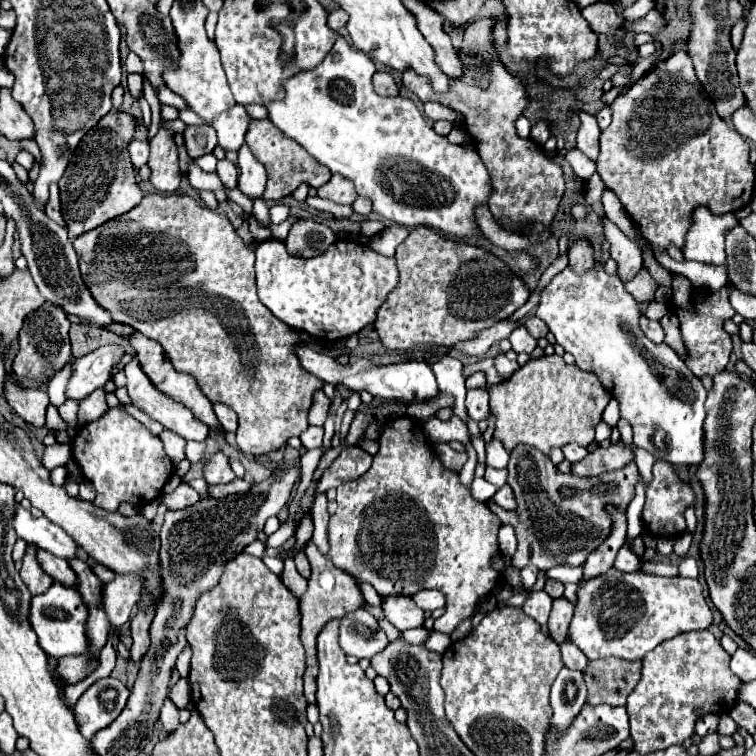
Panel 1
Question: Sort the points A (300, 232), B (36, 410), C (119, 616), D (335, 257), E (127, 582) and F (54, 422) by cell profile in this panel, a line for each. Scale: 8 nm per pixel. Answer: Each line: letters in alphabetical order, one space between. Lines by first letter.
A
B
C E
D
F

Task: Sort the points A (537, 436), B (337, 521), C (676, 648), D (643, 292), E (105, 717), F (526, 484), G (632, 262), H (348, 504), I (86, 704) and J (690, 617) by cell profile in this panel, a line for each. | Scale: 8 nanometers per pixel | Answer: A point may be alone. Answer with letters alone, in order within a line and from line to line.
A
B H
C
D
E I
F
G
J

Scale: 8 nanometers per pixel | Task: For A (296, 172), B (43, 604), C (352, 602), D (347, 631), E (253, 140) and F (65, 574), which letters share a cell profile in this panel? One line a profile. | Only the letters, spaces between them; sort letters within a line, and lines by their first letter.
A E
B
C
D
F

